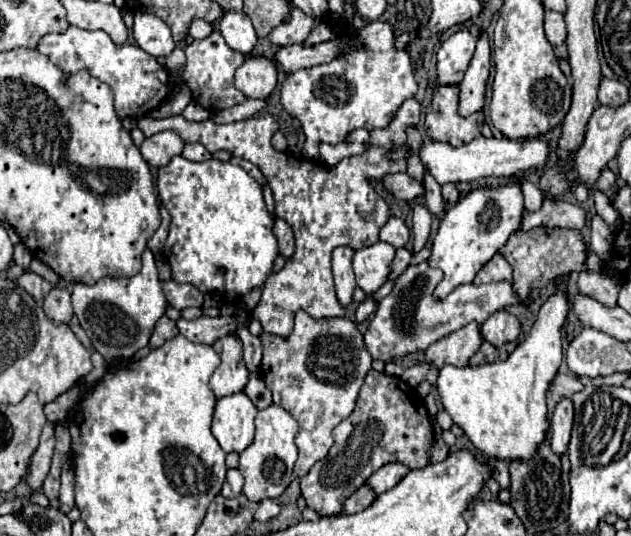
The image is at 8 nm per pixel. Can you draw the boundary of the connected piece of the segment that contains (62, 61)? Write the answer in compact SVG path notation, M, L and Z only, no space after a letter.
M68 26L60 34L42 36L36 50L48 56L62 72L70 76L80 70L88 70L90 76L108 84L114 94L114 110L118 118L142 118L150 114L150 110L156 110L174 88L174 74L154 56L146 54L136 44L116 46L112 38L102 30L90 32L76 26Z

